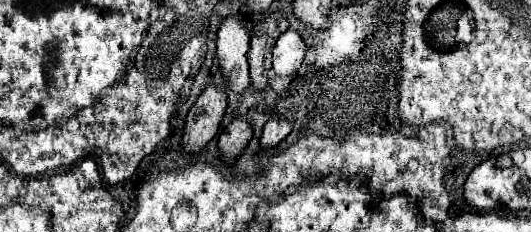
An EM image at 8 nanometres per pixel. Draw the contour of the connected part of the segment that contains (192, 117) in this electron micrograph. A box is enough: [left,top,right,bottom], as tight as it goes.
[180,85,226,153]

